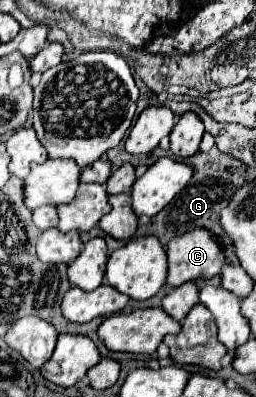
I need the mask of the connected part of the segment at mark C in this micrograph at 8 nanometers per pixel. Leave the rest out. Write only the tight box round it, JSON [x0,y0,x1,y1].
[166,230,224,288]

